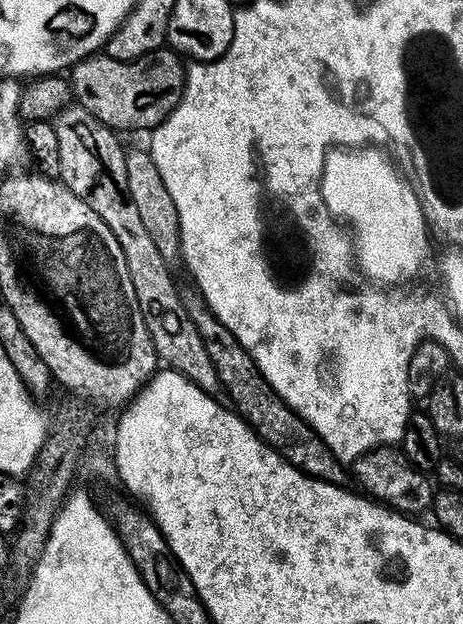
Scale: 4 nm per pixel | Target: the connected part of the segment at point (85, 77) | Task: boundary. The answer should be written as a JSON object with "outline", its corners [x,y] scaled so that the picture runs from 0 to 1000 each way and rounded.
{"outline":[[[348,80],[298,98],[248,98],[231,87],[192,90],[151,119],[158,152],[171,171],[253,213],[335,208],[363,191],[397,155],[400,104],[371,80]]]}

